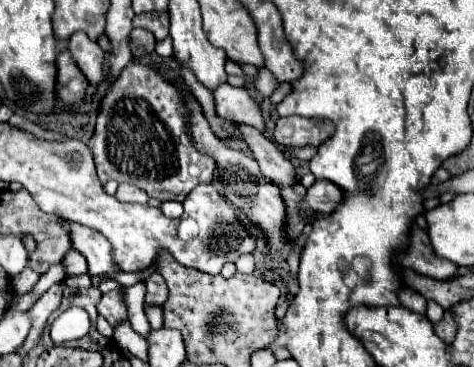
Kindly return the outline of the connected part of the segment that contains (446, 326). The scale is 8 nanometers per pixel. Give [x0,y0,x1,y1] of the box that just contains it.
[434,311,456,343]

